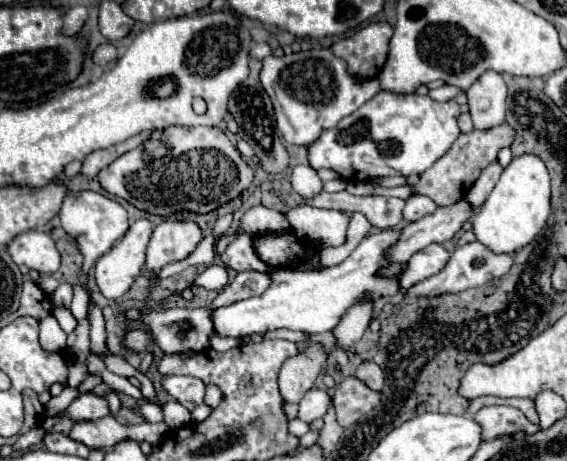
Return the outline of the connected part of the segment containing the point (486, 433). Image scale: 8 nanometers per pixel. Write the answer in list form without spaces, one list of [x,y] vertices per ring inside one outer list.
[[[505,405],[483,407],[473,415],[473,419],[481,425],[481,437],[483,439],[493,439],[501,433],[523,431],[527,435],[533,435],[539,431],[539,425],[533,425],[531,421],[527,421],[519,409],[505,407]]]

